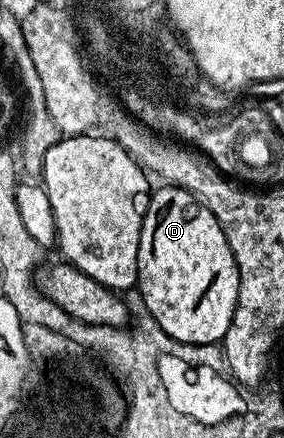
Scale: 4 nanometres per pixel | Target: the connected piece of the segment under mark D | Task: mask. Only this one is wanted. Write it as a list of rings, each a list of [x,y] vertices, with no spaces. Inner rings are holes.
[[[162,185],[151,194],[150,203],[146,206],[146,216],[142,218],[142,228],[140,229],[140,245],[138,246],[138,282],[137,290],[142,292],[143,300],[152,317],[159,323],[160,329],[166,334],[170,334],[178,342],[194,344],[221,344],[222,338],[228,333],[228,325],[232,325],[232,313],[238,304],[238,290],[240,289],[240,277],[236,269],[236,261],[232,257],[232,249],[228,249],[228,237],[224,237],[224,229],[220,221],[192,193],[188,193],[179,187]]]

